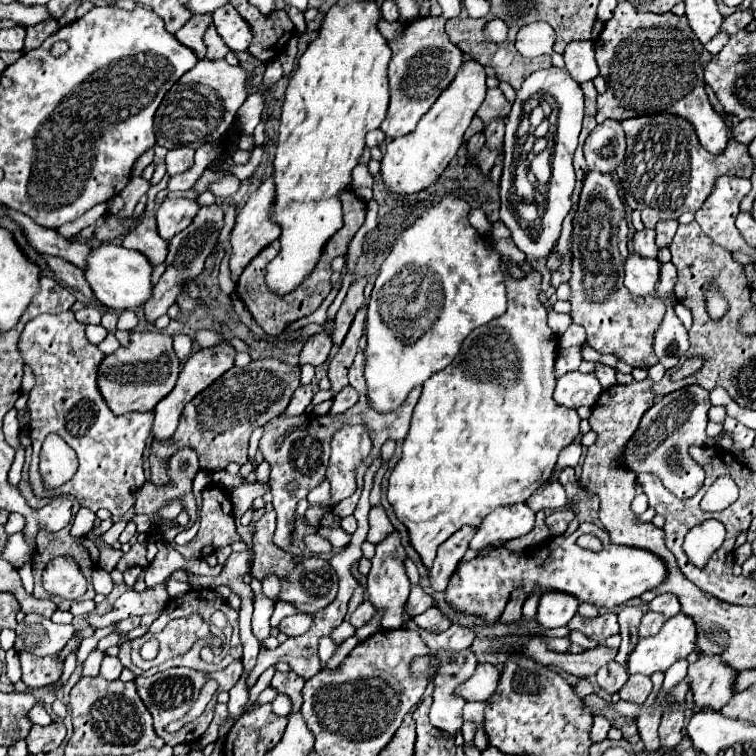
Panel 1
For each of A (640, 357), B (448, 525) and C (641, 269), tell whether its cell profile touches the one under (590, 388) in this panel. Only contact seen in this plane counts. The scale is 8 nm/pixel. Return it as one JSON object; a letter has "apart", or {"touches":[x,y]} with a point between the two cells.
{"A":"apart","B":{"touches":[555,400]},"C":"apart"}

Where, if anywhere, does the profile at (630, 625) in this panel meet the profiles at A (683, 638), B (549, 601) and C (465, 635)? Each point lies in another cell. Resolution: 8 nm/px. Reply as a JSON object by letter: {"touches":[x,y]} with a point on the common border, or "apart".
{"A":{"touches":[631,652]},"B":"apart","C":"apart"}

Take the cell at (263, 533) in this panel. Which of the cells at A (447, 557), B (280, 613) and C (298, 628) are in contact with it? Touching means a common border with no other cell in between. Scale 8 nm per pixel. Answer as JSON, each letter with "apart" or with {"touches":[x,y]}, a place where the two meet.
{"A":"apart","B":{"touches":[291,603]},"C":{"touches":[306,612]}}

